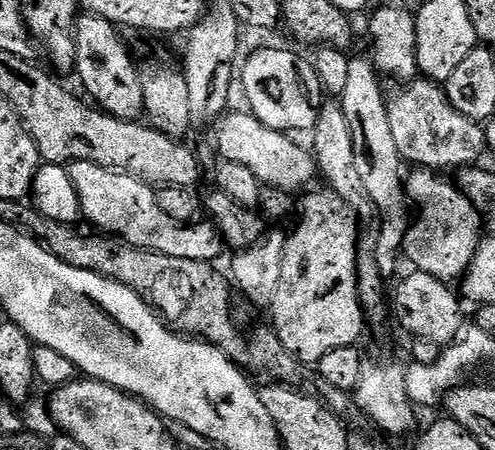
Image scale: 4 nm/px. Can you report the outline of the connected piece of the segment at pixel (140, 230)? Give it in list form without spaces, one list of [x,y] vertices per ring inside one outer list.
[[[71,162],[70,179],[78,193],[82,218],[90,221],[91,227],[117,236],[131,246],[143,246],[146,250],[164,252],[168,256],[184,256],[184,260],[204,260],[217,263],[224,250],[224,239],[209,221],[177,222],[167,216],[160,204],[156,204],[155,187],[136,180],[132,176],[109,170],[91,162]]]

